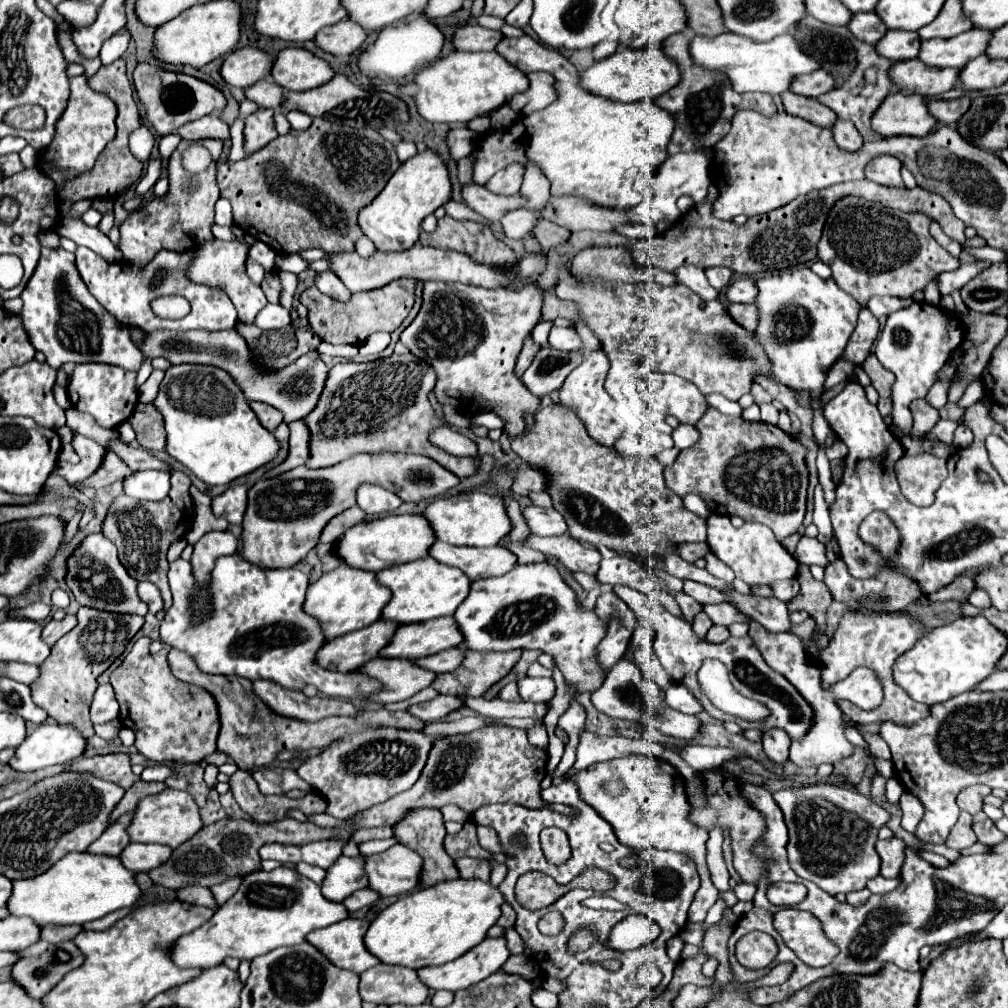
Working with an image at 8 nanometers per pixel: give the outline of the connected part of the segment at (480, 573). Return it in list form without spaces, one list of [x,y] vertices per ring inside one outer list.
[[[436,542],[430,548],[430,554],[442,564],[462,568],[462,572],[470,580],[502,576],[510,572],[518,558],[506,546],[490,546],[490,548],[464,548],[452,546],[446,542]]]

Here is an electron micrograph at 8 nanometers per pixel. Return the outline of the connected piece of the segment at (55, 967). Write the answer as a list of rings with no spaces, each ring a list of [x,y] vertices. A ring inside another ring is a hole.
[[[60,942],[38,958],[22,958],[14,964],[14,980],[32,998],[46,996],[68,972],[84,964],[84,954],[74,942]]]

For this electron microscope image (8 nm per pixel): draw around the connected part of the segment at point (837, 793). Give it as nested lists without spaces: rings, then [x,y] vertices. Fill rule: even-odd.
[[[800,786],[800,788],[786,788],[772,794],[774,802],[780,806],[784,814],[784,822],[788,826],[790,842],[788,842],[788,860],[792,870],[804,878],[820,886],[824,892],[836,896],[840,892],[848,894],[854,890],[866,888],[866,882],[880,874],[880,856],[874,850],[878,830],[886,826],[890,820],[890,812],[872,802],[870,798],[858,794],[852,788],[842,786]]]

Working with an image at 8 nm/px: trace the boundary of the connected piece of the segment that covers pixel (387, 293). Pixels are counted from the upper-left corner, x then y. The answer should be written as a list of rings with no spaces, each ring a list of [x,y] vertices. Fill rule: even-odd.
[[[398,278],[386,284],[384,288],[370,290],[370,292],[358,292],[352,294],[350,302],[336,302],[322,294],[316,286],[308,288],[302,294],[302,304],[310,310],[308,318],[312,324],[312,330],[330,344],[360,344],[374,332],[394,332],[404,318],[408,316],[412,304],[414,304],[414,290],[418,280],[410,278]]]

